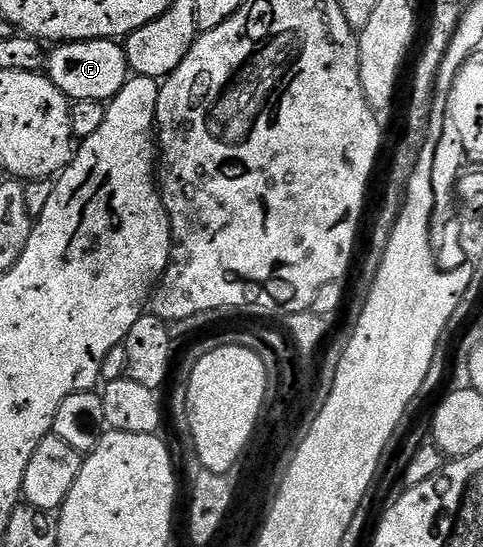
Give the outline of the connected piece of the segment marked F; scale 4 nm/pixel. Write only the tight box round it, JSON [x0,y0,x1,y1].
[47,40,129,102]

